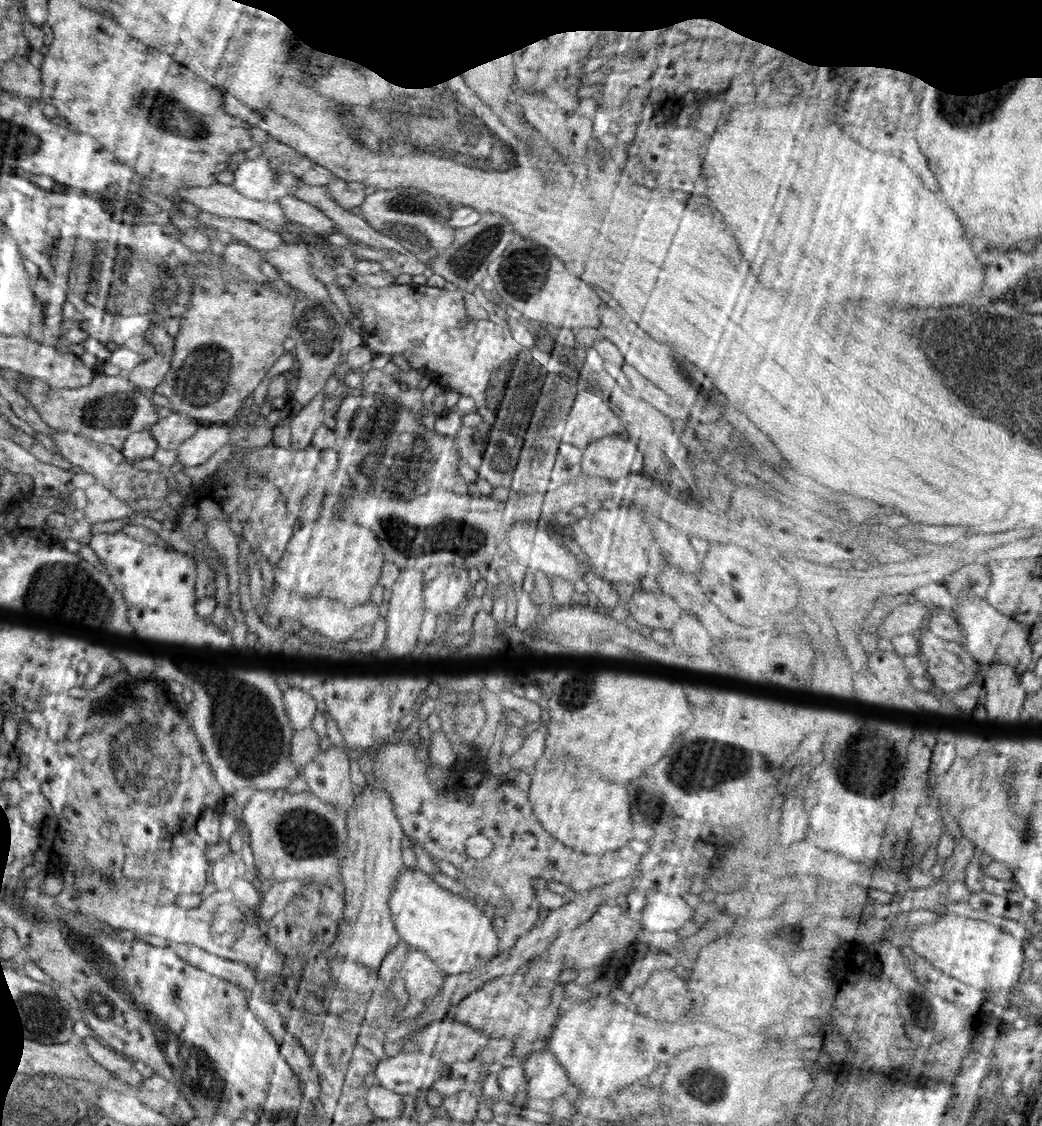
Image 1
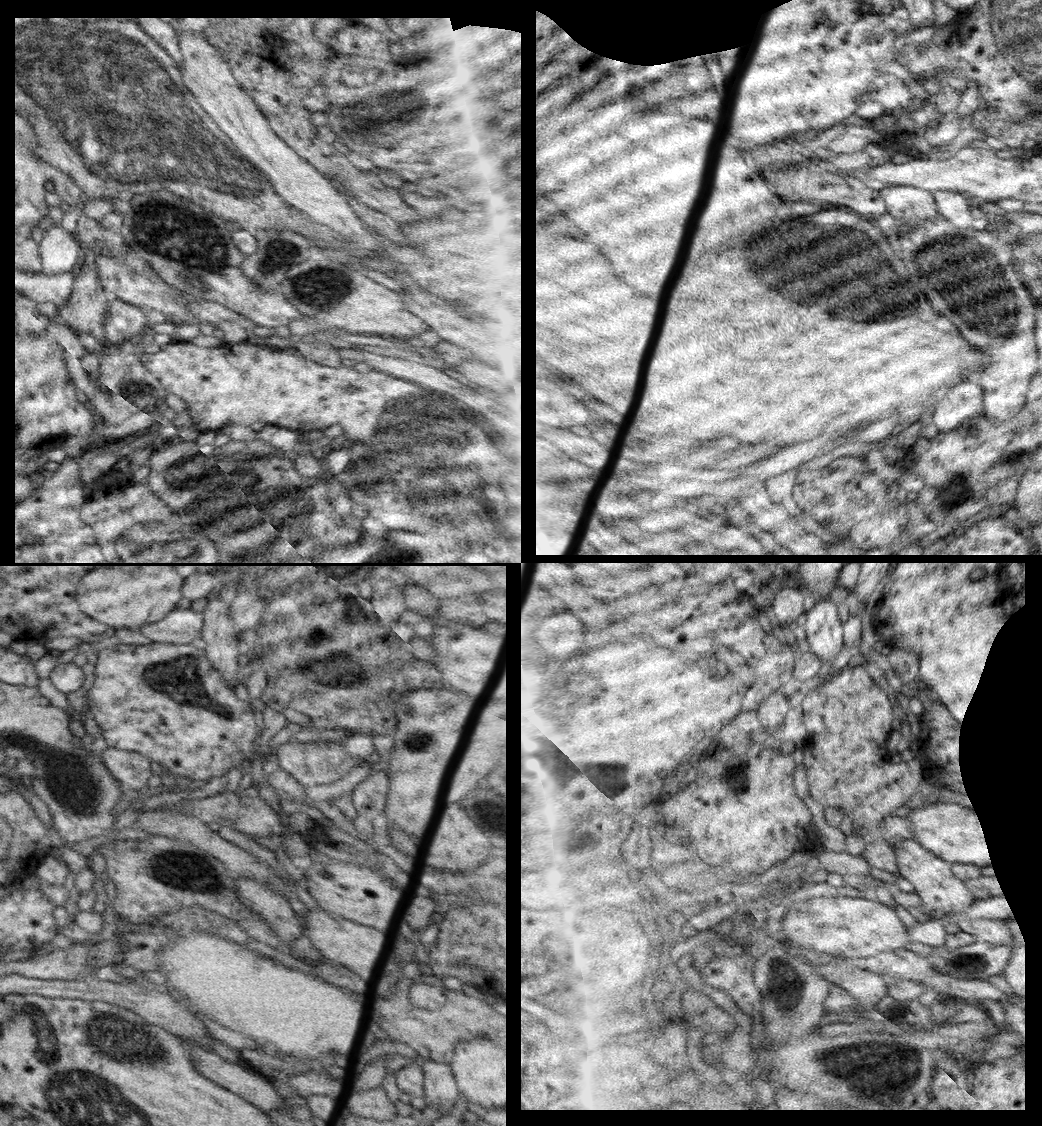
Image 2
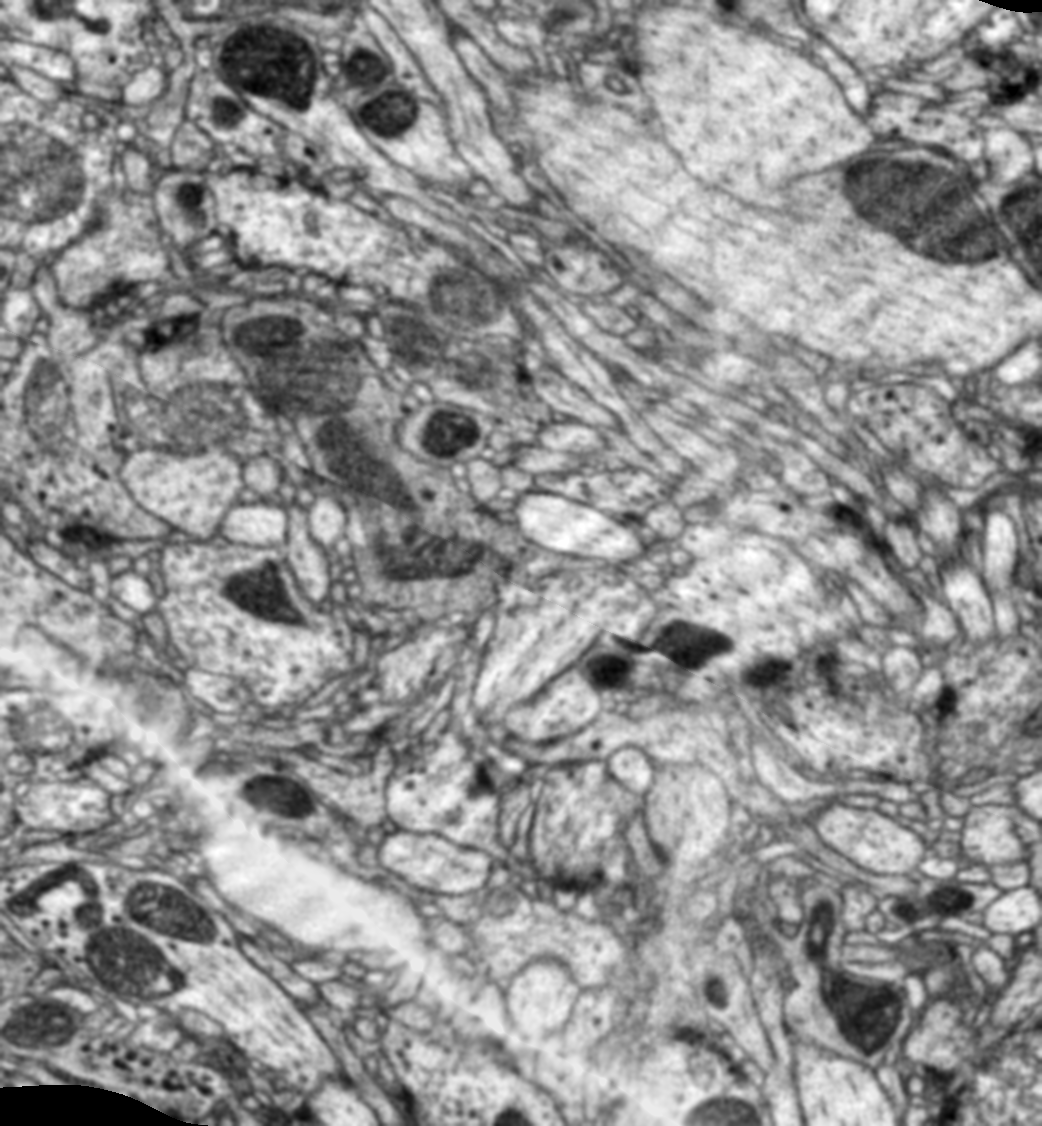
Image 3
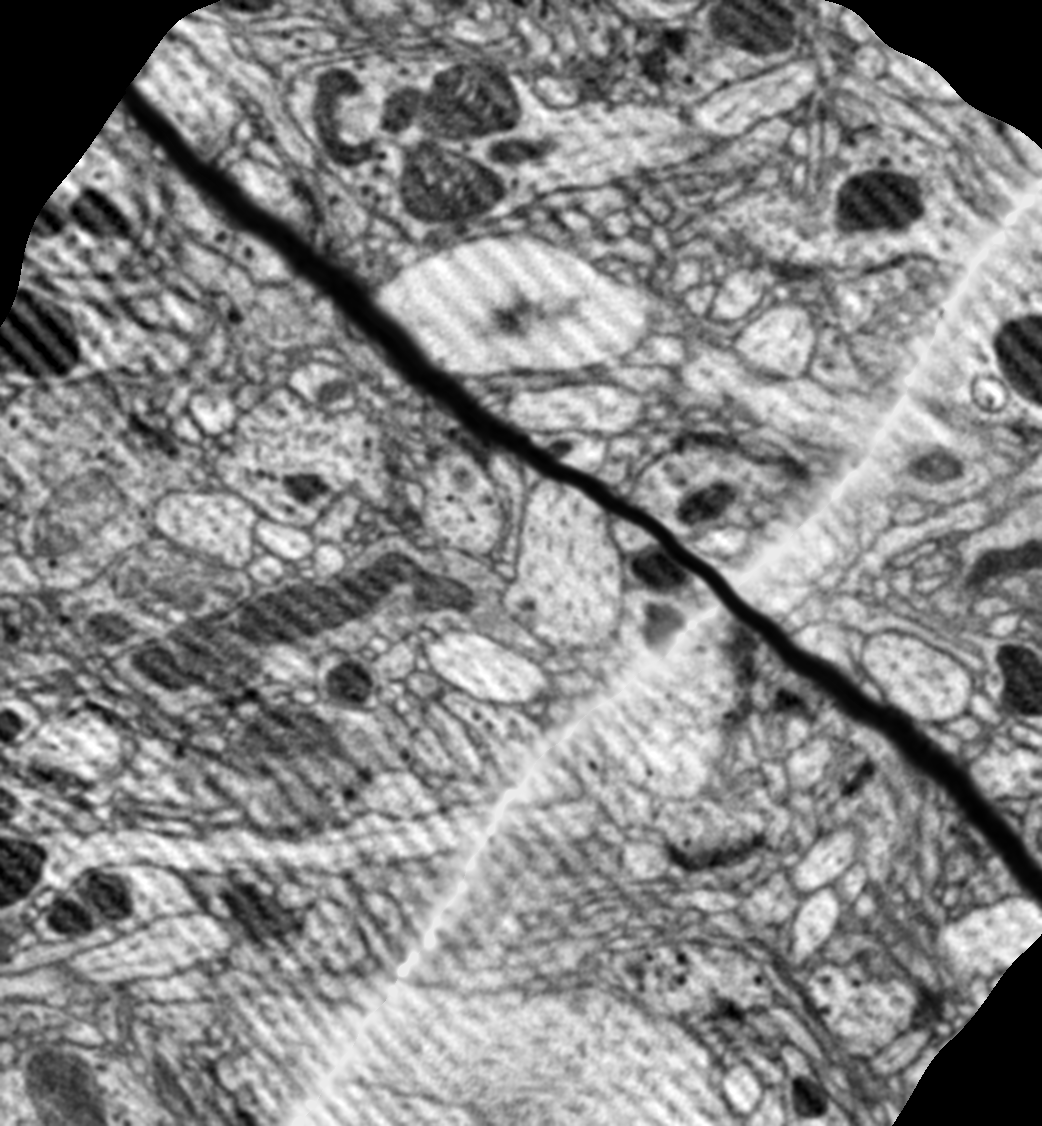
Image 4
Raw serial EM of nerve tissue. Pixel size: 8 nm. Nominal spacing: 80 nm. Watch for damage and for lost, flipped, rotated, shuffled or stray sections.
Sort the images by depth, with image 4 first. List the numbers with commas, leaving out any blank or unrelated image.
4, 3, 2, 1

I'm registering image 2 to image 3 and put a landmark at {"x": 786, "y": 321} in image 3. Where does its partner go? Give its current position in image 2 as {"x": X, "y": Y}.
{"x": 729, "y": 423}

